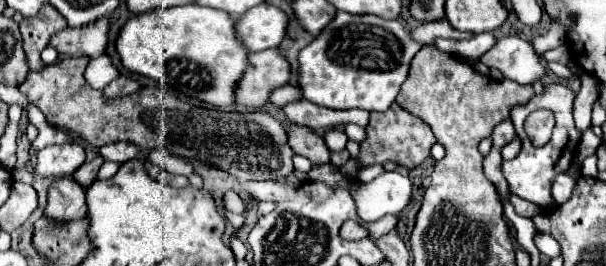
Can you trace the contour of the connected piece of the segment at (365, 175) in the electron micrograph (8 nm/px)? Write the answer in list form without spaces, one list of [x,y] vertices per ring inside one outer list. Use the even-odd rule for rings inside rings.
[[[382,165],[366,166],[358,170],[358,180],[363,183],[368,183],[384,172]]]

